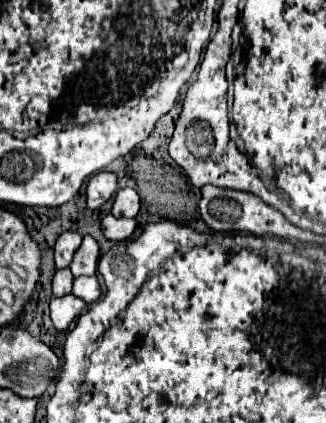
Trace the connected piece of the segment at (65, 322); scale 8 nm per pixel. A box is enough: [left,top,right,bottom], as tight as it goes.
[51,294,85,330]

